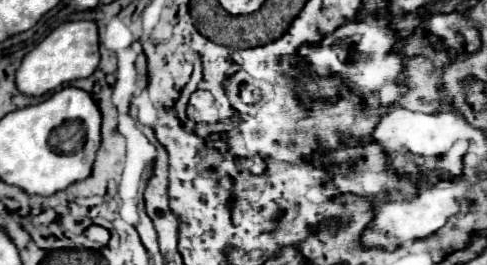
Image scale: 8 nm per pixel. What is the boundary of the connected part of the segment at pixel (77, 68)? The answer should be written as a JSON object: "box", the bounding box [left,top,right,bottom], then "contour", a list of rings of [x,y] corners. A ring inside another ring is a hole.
{"box":[17,21,99,97],"contour":[[[67,21],[51,31],[33,51],[25,55],[21,67],[17,69],[17,89],[23,95],[39,97],[55,91],[63,83],[89,77],[99,65],[99,37],[97,25],[93,21]]]}

